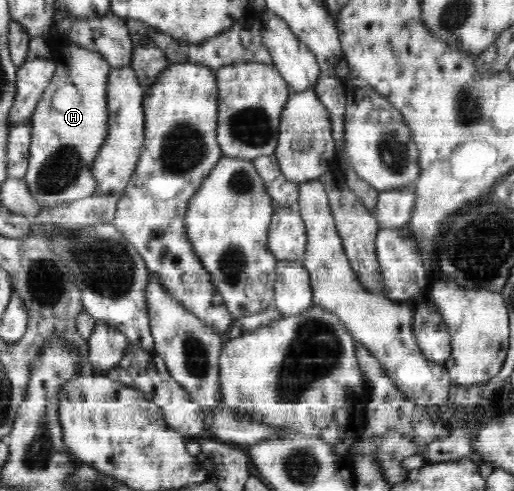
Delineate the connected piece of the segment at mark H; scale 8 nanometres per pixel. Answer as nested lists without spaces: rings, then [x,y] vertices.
[[[75,44],[65,47],[56,58],[53,77],[28,120],[32,123],[32,138],[28,168],[23,178],[40,210],[95,193],[96,178],[92,177],[92,164],[107,138],[111,69],[110,63],[98,51]]]

